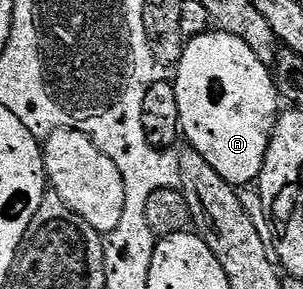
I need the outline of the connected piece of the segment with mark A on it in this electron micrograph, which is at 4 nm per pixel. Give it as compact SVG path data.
M210 30L194 36L185 44L185 53L175 65L175 83L179 98L181 131L188 147L195 149L226 182L234 186L249 184L260 177L269 139L279 115L279 93L270 65L255 58L255 50L239 38L220 30Z

